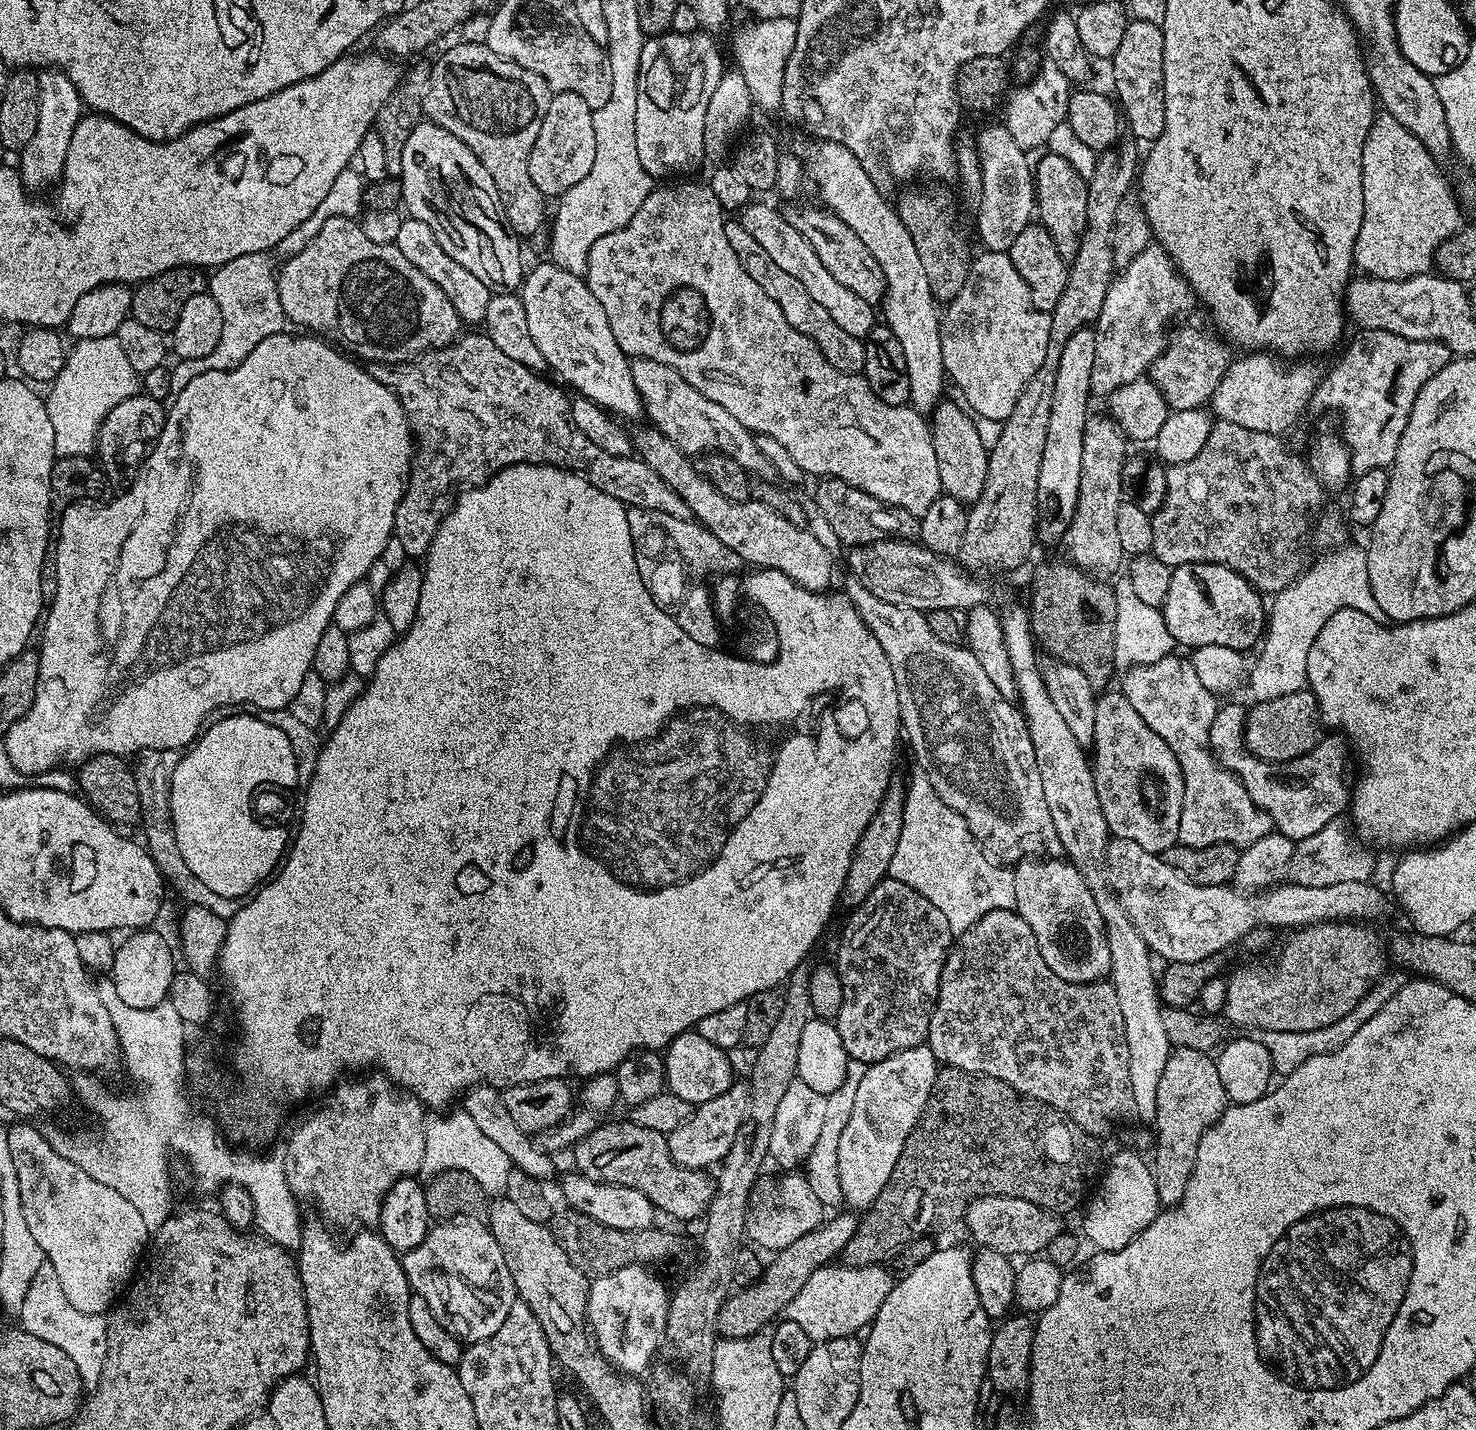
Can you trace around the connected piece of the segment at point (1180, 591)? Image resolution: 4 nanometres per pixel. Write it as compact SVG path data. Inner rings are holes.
M1179 564L1177 568L1172 569L1172 577L1170 578L1170 588L1166 590L1166 598L1162 605L1164 621L1170 630L1173 641L1177 645L1185 644L1188 650L1193 648L1201 648L1202 646L1230 646L1230 650L1238 650L1239 652L1247 653L1248 648L1255 649L1261 643L1262 637L1266 631L1266 600L1261 593L1256 591L1256 588L1250 582L1246 582L1246 578L1242 578L1242 574L1238 574L1234 570L1230 570L1221 564Z

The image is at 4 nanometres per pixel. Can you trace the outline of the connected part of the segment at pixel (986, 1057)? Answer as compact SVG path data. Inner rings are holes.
M990 910L990 914L982 914L970 930L959 933L948 950L948 957L942 966L942 978L936 995L936 1005L932 1007L932 1017L928 1027L926 1041L928 1049L935 1054L941 1065L957 1068L963 1072L978 1072L982 1076L998 1078L1006 1082L1023 1096L1029 1096L1049 1104L1057 1112L1064 1113L1075 1127L1085 1128L1093 1137L1099 1138L1111 1124L1119 1120L1133 1119L1136 1107L1134 1106L1134 1090L1130 1086L1130 1058L1126 1050L1126 1038L1122 1026L1122 1010L1118 1006L1118 994L1114 994L1111 983L1093 982L1090 984L1075 984L1066 982L1066 978L1058 978L1050 966L1042 958L1042 950L1038 950L1038 938L1034 938L1034 930L1026 926L1023 918L1015 910Z

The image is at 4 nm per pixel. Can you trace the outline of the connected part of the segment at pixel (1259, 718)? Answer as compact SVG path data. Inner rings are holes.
M1311 690L1282 694L1270 702L1252 704L1244 723L1244 745L1248 751L1273 764L1283 764L1286 760L1297 760L1322 739L1322 717L1316 705L1316 696Z

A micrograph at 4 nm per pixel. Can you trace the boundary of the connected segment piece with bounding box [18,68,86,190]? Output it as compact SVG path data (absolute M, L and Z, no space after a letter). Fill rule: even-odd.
M46 68L41 69L37 75L39 86L38 126L35 128L34 138L31 138L25 148L18 152L20 181L28 190L48 188L51 184L52 187L59 185L60 177L64 175L74 130L86 108L84 101L80 99L77 88L64 72L58 71L56 68Z

